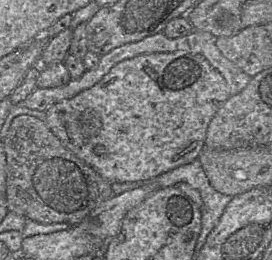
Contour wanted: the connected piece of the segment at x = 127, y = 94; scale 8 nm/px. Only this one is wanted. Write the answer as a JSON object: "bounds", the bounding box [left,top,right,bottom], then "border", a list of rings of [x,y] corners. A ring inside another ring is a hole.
{"bounds":[45,54,230,183],"border":[[[142,54],[119,62],[92,87],[50,106],[45,124],[109,183],[150,181],[198,158],[211,119],[230,96],[224,78],[202,55]],[[96,146],[105,147],[106,153],[95,154]]]}

